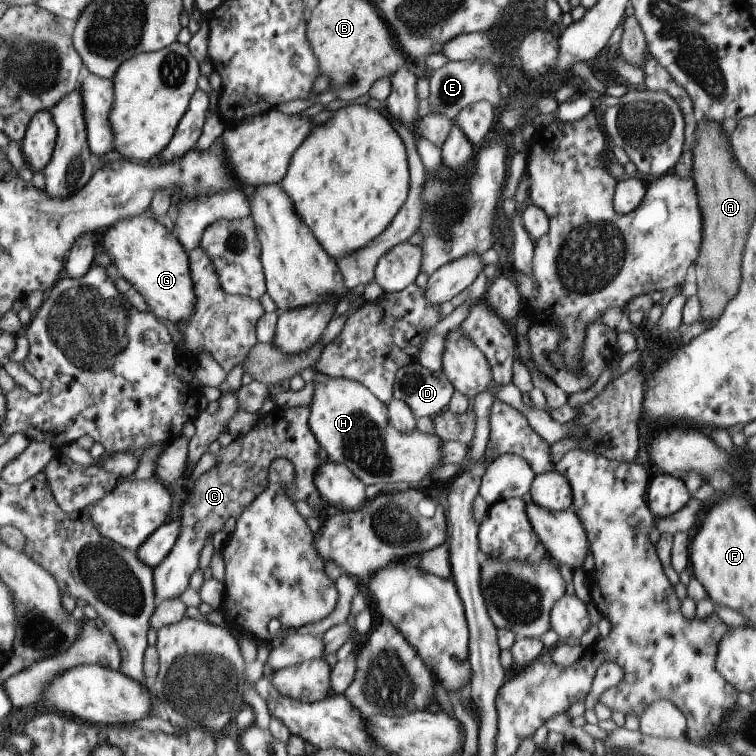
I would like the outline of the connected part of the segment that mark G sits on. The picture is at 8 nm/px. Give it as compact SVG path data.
M145 215L124 218L101 231L98 241L100 251L108 254L120 276L130 282L157 318L164 318L177 325L190 320L196 304L194 280L190 274L188 252L180 240L154 217Z

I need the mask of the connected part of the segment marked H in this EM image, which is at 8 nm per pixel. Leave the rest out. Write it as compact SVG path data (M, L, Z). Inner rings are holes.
M316 373L315 378L313 380L314 383L314 396L312 396L312 402L310 402L310 414L308 418L308 426L312 431L312 434L316 437L316 440L320 443L320 446L324 448L326 454L328 455L328 459L330 461L334 461L338 464L345 464L348 468L360 479L360 482L367 487L370 484L374 484L374 486L379 486L384 492L386 491L402 491L404 488L410 489L412 484L425 483L425 487L431 483L432 474L437 467L444 465L442 462L442 452L440 452L440 444L444 442L438 434L424 434L418 426L408 434L408 432L404 432L402 434L401 431L396 430L389 423L389 416L387 415L387 403L382 402L377 396L372 394L371 390L368 390L364 384L360 384L360 382L356 382L356 380L352 380L350 378L342 378L342 376L338 378L332 378L332 376L328 376L328 374Z

